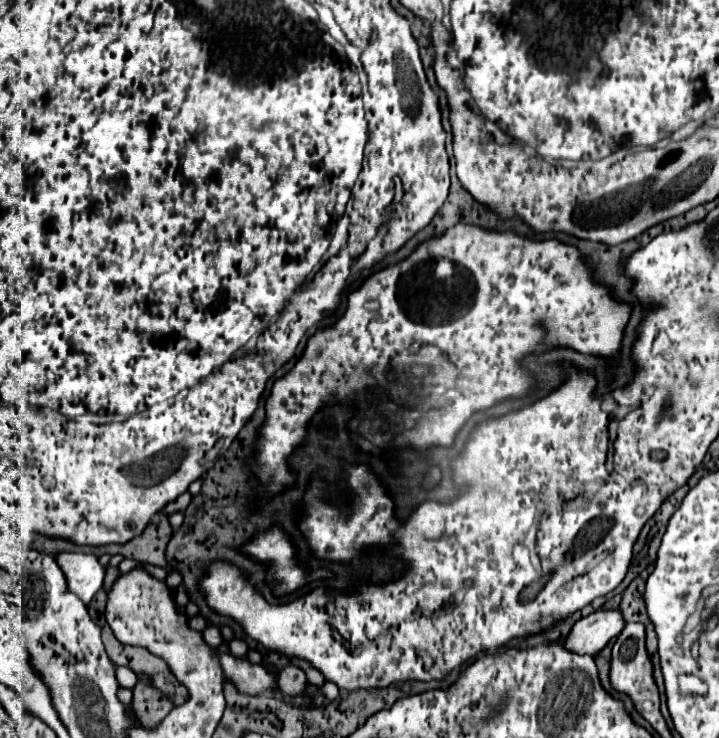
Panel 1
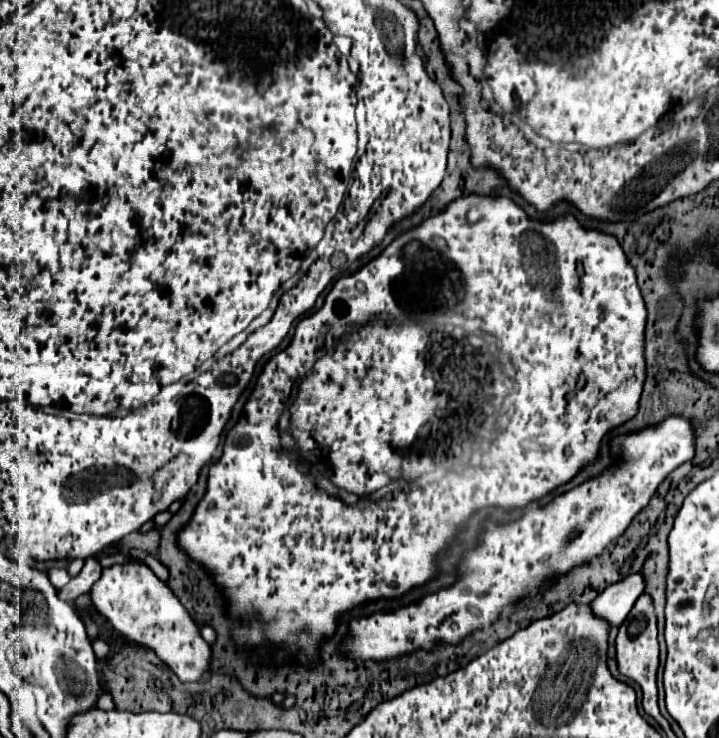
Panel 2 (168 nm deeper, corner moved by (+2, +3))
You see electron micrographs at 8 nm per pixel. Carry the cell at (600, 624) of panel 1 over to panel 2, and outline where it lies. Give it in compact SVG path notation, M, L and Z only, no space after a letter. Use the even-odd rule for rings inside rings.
M638 573L634 577L626 577L626 581L620 581L618 585L610 585L610 589L600 593L590 607L598 619L608 623L608 627L620 627L642 593L644 579Z

